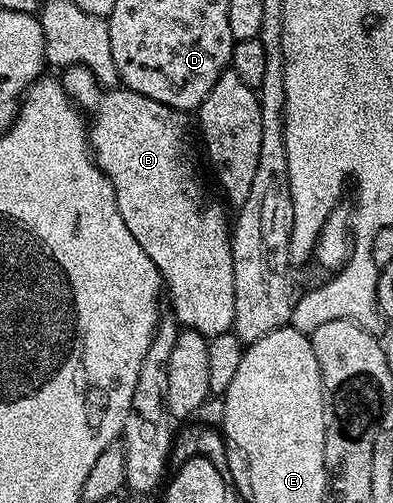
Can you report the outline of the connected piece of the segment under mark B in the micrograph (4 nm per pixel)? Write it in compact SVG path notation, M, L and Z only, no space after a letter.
M82 65L66 68L61 82L80 112L95 115L89 127L91 154L113 185L129 233L157 265L162 286L171 294L175 322L208 337L220 334L219 278L231 273L227 260L232 228L228 208L207 196L191 164L188 116L136 91L104 90L90 68Z

